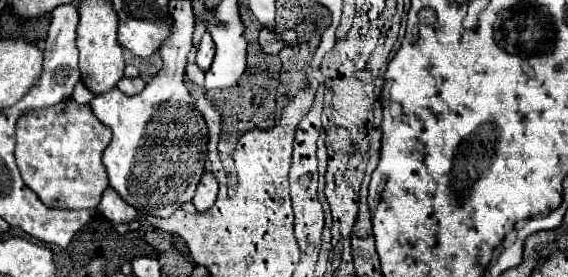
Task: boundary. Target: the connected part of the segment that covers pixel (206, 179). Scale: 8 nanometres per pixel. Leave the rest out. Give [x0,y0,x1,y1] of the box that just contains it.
[193,173,217,213]

